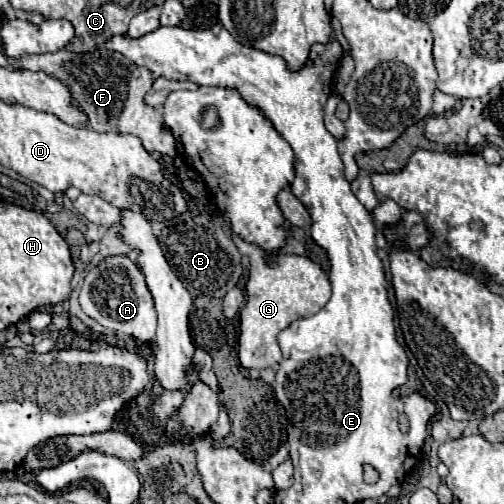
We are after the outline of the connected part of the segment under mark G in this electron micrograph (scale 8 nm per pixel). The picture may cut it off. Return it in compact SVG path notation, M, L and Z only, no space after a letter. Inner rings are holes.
M235 240L241 254L249 258L249 280L245 284L245 304L239 312L239 362L243 368L269 368L281 362L281 348L277 344L277 334L285 330L291 322L299 318L309 318L317 314L331 296L331 286L327 274L309 258L279 254L275 256L277 266L267 266L263 260L263 250L255 244L245 244Z

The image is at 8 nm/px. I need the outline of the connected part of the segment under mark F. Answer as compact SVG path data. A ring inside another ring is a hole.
M101 48L101 50L93 50L93 52L87 52L87 54L75 54L75 52L69 52L69 50L57 50L57 52L47 52L47 54L25 54L25 56L19 56L19 58L9 58L5 54L5 58L17 66L17 68L29 68L29 70L43 70L45 74L53 76L55 80L63 82L73 100L81 106L81 110L87 114L89 118L89 128L95 130L95 132L117 132L117 134L135 134L141 142L143 142L143 148L147 152L159 152L161 156L169 156L169 158L175 158L177 152L175 152L175 140L169 132L163 130L163 118L161 114L155 110L155 108L149 108L145 106L143 102L143 96L147 94L147 90L151 88L153 84L153 74L143 68L143 66L137 66L135 62L131 62L129 58L125 58L123 54L119 52L111 52L107 48Z

